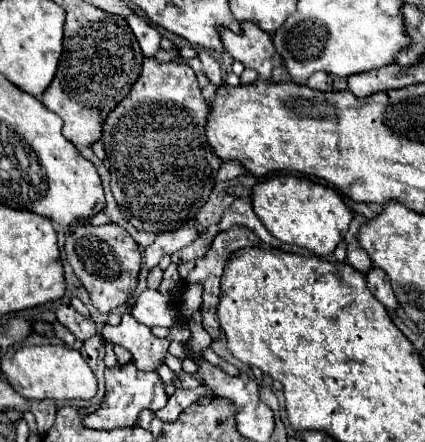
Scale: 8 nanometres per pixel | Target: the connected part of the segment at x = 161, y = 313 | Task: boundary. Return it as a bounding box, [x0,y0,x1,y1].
[132,288,176,328]

